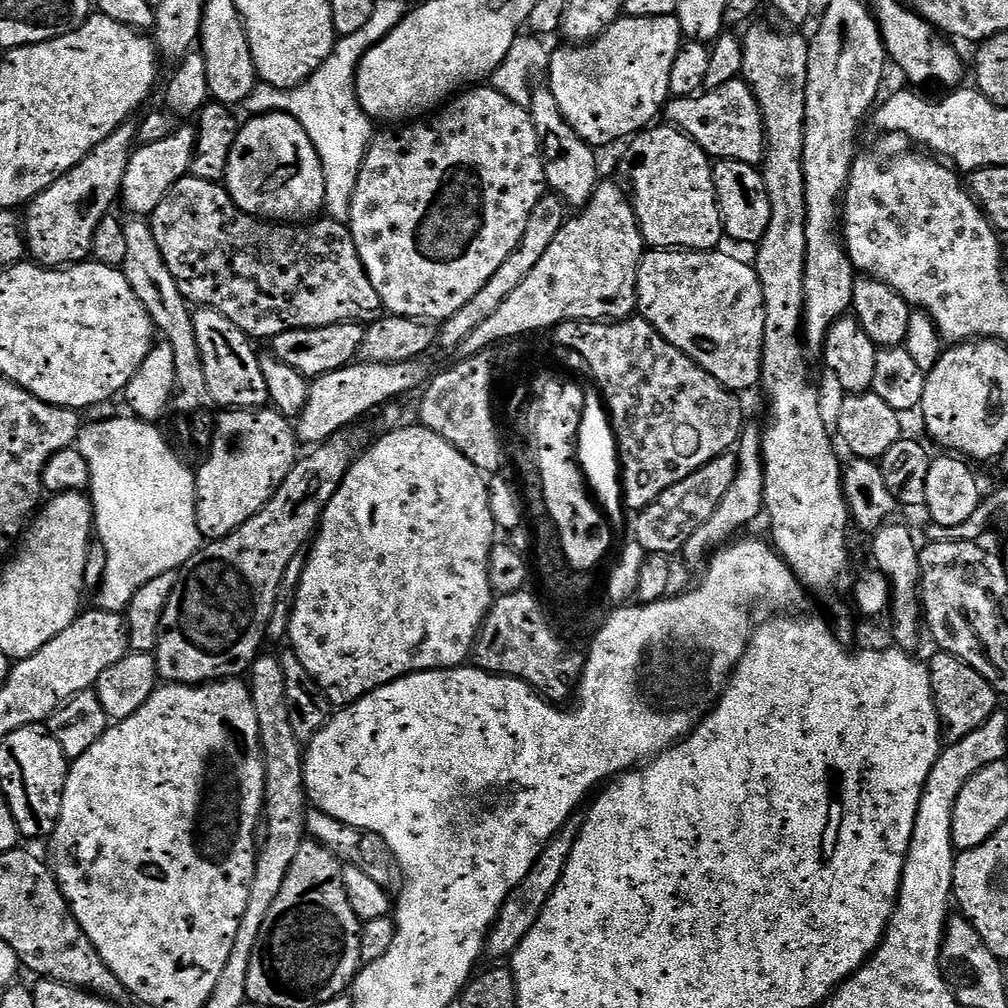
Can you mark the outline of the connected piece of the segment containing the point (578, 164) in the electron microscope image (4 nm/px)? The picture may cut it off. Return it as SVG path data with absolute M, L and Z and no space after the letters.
M546 86L533 87L530 111L534 130L538 130L540 154L544 158L545 185L559 196L569 209L583 208L601 179L600 172L596 169L597 153L591 144L578 138L576 131L562 118L558 104L554 102L554 94Z

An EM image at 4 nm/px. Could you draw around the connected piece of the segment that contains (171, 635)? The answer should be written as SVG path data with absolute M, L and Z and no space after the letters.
M352 434L334 436L331 440L313 447L309 451L312 452L309 456L301 455L296 463L292 465L290 474L286 474L286 478L278 486L278 490L266 502L266 506L262 510L258 510L258 514L254 514L254 518L250 518L245 524L235 528L228 536L223 536L221 540L205 543L178 569L176 572L176 581L174 582L174 590L168 599L164 616L160 619L161 633L159 640L156 641L156 651L154 653L156 657L156 671L161 681L169 684L210 684L213 680L231 680L233 678L243 677L251 669L253 662L256 661L256 657L261 655L263 648L260 647L266 644L270 614L274 610L274 602L278 594L278 582L282 582L282 574L286 570L290 558L294 558L294 554L304 552L306 545L313 539L316 529L320 527L320 515L326 510L330 498L334 498L338 486L346 478L352 461L358 455L356 440L354 437L348 435Z

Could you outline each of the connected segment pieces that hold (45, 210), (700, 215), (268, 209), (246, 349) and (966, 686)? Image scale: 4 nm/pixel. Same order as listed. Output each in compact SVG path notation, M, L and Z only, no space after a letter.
M132 122L114 130L114 134L110 134L106 142L98 142L78 166L71 168L26 205L22 231L27 255L35 263L46 268L62 268L89 259L94 234L102 218L113 211L112 203L117 203L122 178L136 144L136 130L137 125Z
M649 126L642 132L636 133L627 141L628 153L624 156L624 164L632 171L632 188L630 187L630 199L632 201L632 209L636 211L636 220L640 223L640 233L644 236L645 245L651 246L656 250L691 250L693 252L710 252L721 247L720 240L724 236L724 225L720 219L720 207L716 201L716 187L714 186L714 178L712 177L713 161L690 139L684 132L678 131L671 126L663 126L664 128L656 128L657 126Z
M269 112L254 116L249 124L239 129L236 141L230 150L230 162L223 178L232 201L251 216L259 216L269 222L308 222L321 215L326 198L326 178L318 150L306 134L306 130L287 112Z
M197 307L192 312L196 325L198 354L202 360L202 374L206 374L208 399L224 410L262 408L269 403L266 378L262 378L262 366L258 352L252 349L253 341L230 318L218 314L212 308Z
M937 651L933 660L927 661L928 673L930 674L930 682L932 683L932 697L936 703L936 713L940 719L942 736L945 741L961 740L966 738L966 734L970 734L974 730L978 730L978 726L982 726L982 722L986 722L986 718L990 718L990 714L994 714L998 710L998 693L990 686L990 682L986 682L986 678L982 678L982 674L978 674L978 670L974 670L970 666L966 666L966 662L962 662L958 658L954 658L949 652Z

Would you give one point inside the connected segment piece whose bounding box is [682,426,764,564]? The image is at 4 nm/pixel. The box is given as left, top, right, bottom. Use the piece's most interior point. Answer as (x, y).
(743, 503)

